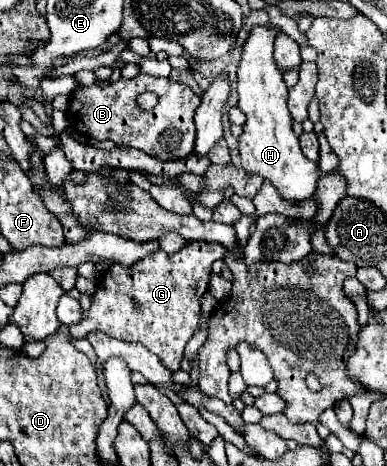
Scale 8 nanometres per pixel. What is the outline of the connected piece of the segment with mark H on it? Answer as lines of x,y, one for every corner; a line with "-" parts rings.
260,26
250,32
250,38
242,50
242,60
238,66
238,108
246,114
246,124
238,138
240,158
242,158
242,168
246,168
250,174
262,176
264,180
270,180
284,200
302,202
314,194
314,182
318,180
320,172
318,166
302,154
300,140
292,130
292,116
288,110
288,86
284,82
284,70
274,60
274,40
276,40
276,30

